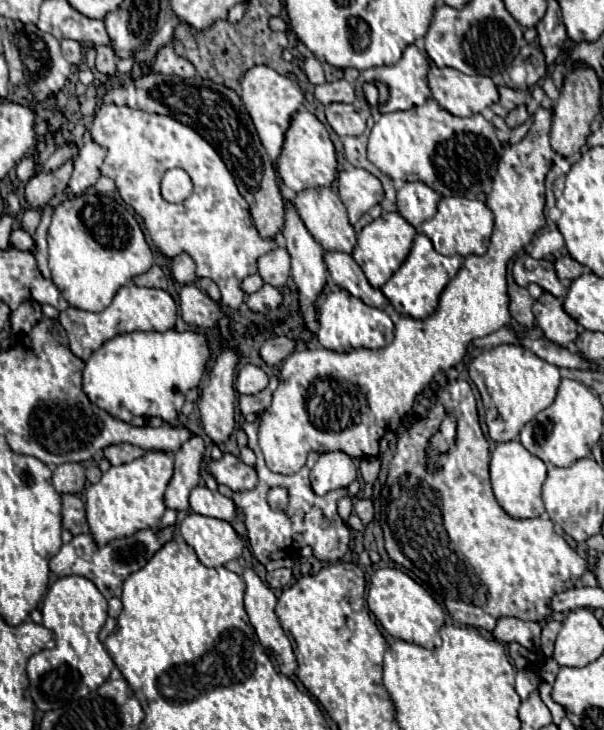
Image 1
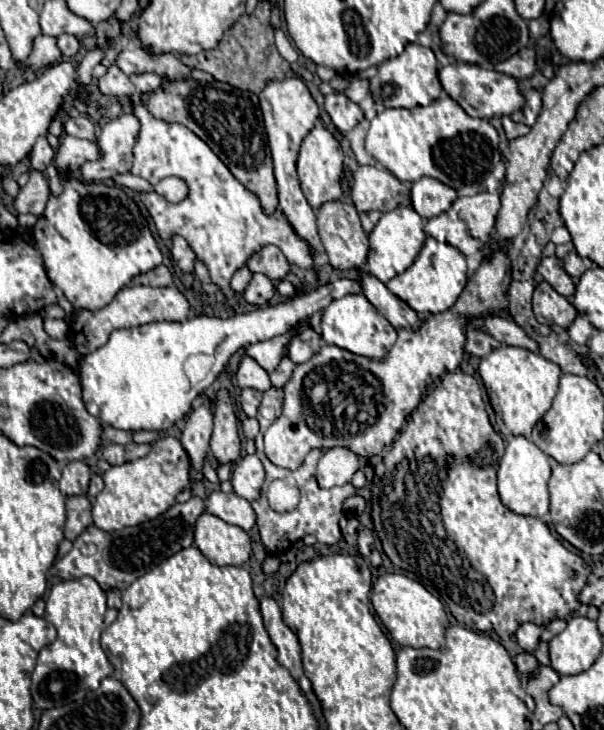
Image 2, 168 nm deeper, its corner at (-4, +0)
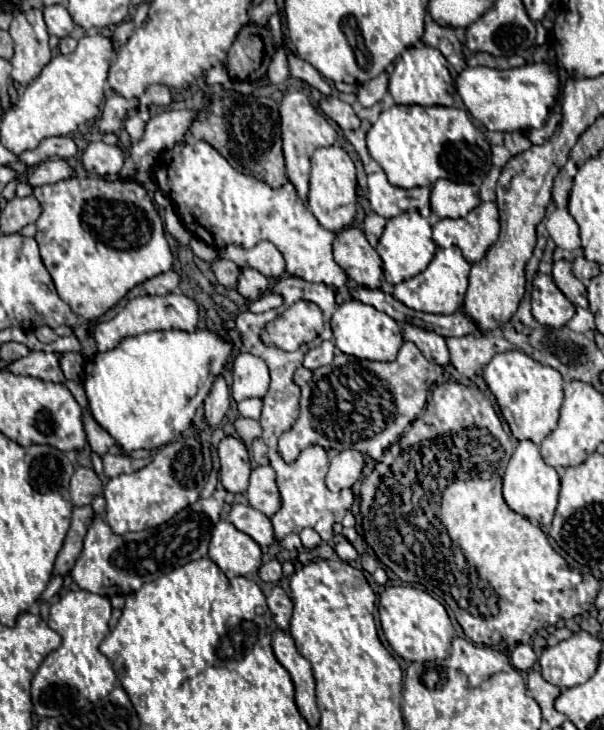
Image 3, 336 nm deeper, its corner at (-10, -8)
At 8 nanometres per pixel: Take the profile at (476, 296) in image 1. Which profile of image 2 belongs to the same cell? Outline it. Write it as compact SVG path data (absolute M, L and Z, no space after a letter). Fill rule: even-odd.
M493 252L489 258L483 258L479 270L469 280L457 304L447 312L441 312L429 320L423 320L423 326L417 332L409 332L401 328L397 342L383 358L365 358L337 346L323 346L319 354L299 364L293 372L293 378L285 386L283 414L265 432L265 456L277 466L293 470L303 464L303 458L307 456L311 448L325 450L325 448L345 446L359 456L381 454L383 448L391 444L393 436L399 432L407 416L421 402L421 394L427 388L427 384L439 378L443 372L453 372L459 366L465 354L465 330L467 330L467 324L461 324L461 316L469 316L469 312L485 312L487 316L491 314L493 306L507 308L507 296L499 288L507 272L507 264L509 264L509 258L505 252ZM305 386L311 386L311 394L305 394Z

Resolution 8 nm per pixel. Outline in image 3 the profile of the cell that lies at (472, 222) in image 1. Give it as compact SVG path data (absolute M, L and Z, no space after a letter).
M481 202L465 218L445 218L432 227L439 248L461 248L467 262L479 262L499 236L499 212L495 202Z

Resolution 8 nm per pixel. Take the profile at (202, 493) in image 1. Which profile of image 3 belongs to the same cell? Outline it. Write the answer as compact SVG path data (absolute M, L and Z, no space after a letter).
M233 504L231 510L227 512L227 520L241 532L245 532L247 536L251 536L257 544L261 546L269 546L273 544L273 526L269 522L269 518L261 512L257 512L251 506L243 506L243 504Z

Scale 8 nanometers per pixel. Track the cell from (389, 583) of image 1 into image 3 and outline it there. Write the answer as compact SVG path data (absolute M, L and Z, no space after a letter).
M389 586L379 596L379 618L391 648L411 662L429 662L437 658L447 658L453 640L453 624L447 610L431 598L427 592L413 586Z

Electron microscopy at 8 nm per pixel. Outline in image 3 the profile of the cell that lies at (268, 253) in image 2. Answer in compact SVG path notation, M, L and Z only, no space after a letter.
M259 242L257 246L243 250L239 246L227 246L219 252L223 258L233 260L239 268L255 268L267 278L281 278L285 274L285 260L271 242Z

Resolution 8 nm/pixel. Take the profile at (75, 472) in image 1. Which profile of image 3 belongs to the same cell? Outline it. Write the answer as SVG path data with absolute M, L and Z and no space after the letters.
M79 466L71 478L71 488L69 488L71 502L75 506L87 506L101 492L103 492L103 484L97 478L95 470L87 466Z

